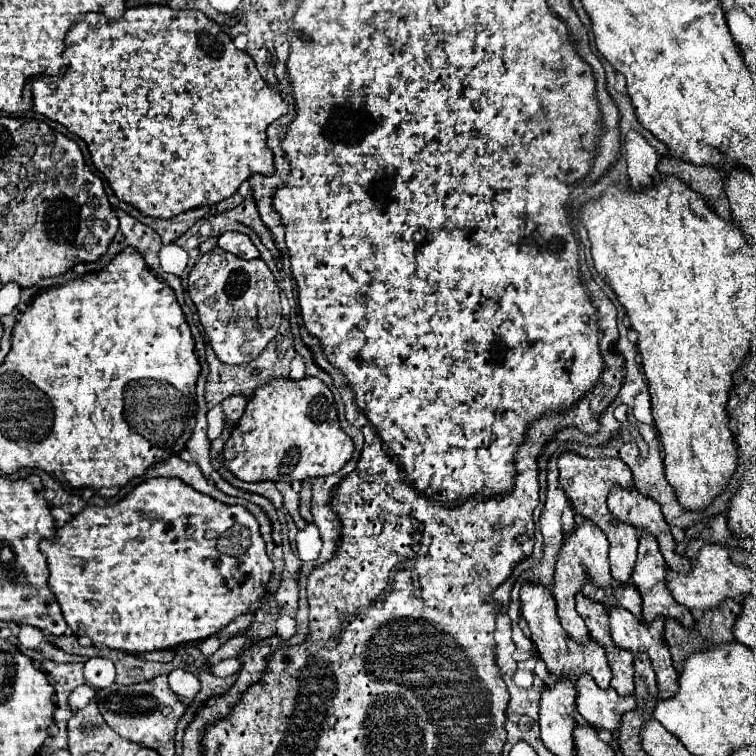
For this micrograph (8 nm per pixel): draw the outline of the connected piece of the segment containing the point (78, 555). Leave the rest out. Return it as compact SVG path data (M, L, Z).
M146 479L138 487L134 487L122 501L108 507L86 507L82 513L72 517L64 527L58 529L54 541L42 541L40 551L46 555L50 579L48 585L52 593L56 595L62 615L68 623L68 627L74 631L74 635L86 635L94 645L104 645L110 649L120 649L126 653L144 653L144 651L160 651L160 649L172 649L176 645L206 639L224 627L228 627L236 617L254 613L260 605L264 595L268 593L268 583L274 573L274 563L270 561L266 553L266 543L260 535L260 525L256 517L246 511L244 507L236 505L224 505L212 497L204 497L202 493L196 493L196 489L188 489L182 481L168 481L168 479Z

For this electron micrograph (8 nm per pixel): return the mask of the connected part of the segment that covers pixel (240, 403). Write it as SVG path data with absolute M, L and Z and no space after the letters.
M240 395L238 397L228 397L228 401L222 401L222 409L226 413L226 421L236 423L242 417L242 413L244 413L246 403L248 403L248 399L240 397Z

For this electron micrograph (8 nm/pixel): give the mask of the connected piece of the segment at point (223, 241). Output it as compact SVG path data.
M224 233L224 235L220 235L218 247L224 249L224 251L230 251L236 257L242 257L242 259L256 259L260 255L256 245L244 233Z

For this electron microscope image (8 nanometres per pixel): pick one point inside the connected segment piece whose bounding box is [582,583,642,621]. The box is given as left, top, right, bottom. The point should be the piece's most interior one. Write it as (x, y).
(628, 598)

